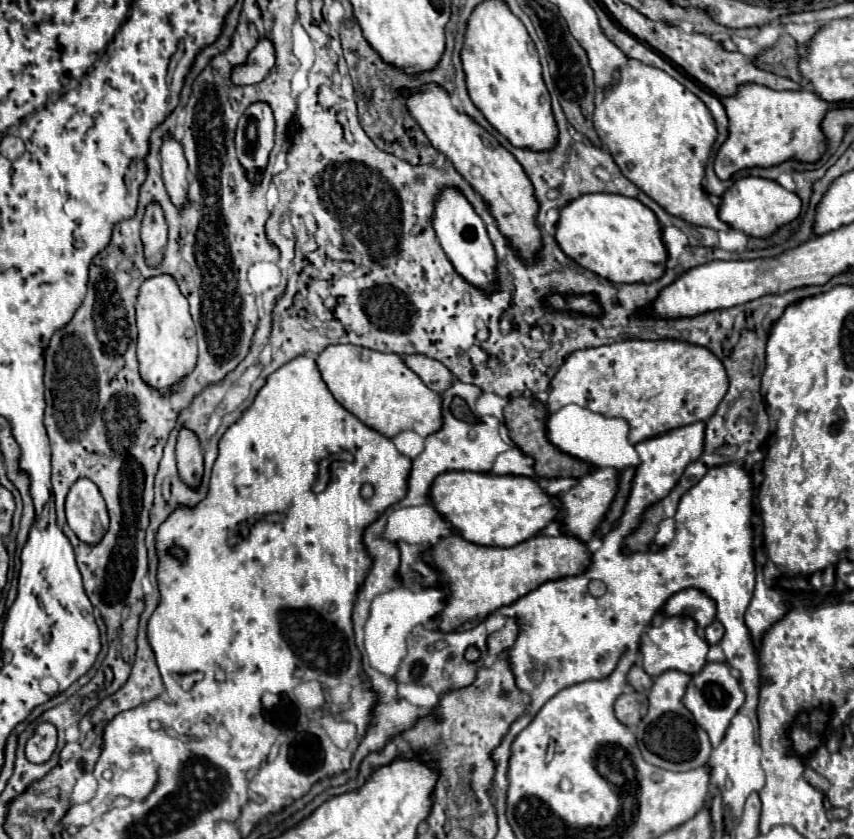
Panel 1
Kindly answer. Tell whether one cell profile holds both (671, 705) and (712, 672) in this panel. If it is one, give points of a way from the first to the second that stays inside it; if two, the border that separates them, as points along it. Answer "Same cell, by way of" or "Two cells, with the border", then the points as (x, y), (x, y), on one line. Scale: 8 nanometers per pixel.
Two cells, with the border (691, 676), (691, 682), (688, 684), (682, 702), (691, 711), (697, 725), (707, 732), (712, 748)

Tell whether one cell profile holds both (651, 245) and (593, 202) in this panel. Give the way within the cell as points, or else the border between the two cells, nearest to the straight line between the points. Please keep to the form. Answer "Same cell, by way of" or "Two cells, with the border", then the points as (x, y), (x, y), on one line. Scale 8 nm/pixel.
Same cell, by way of (638, 232), (617, 221)

